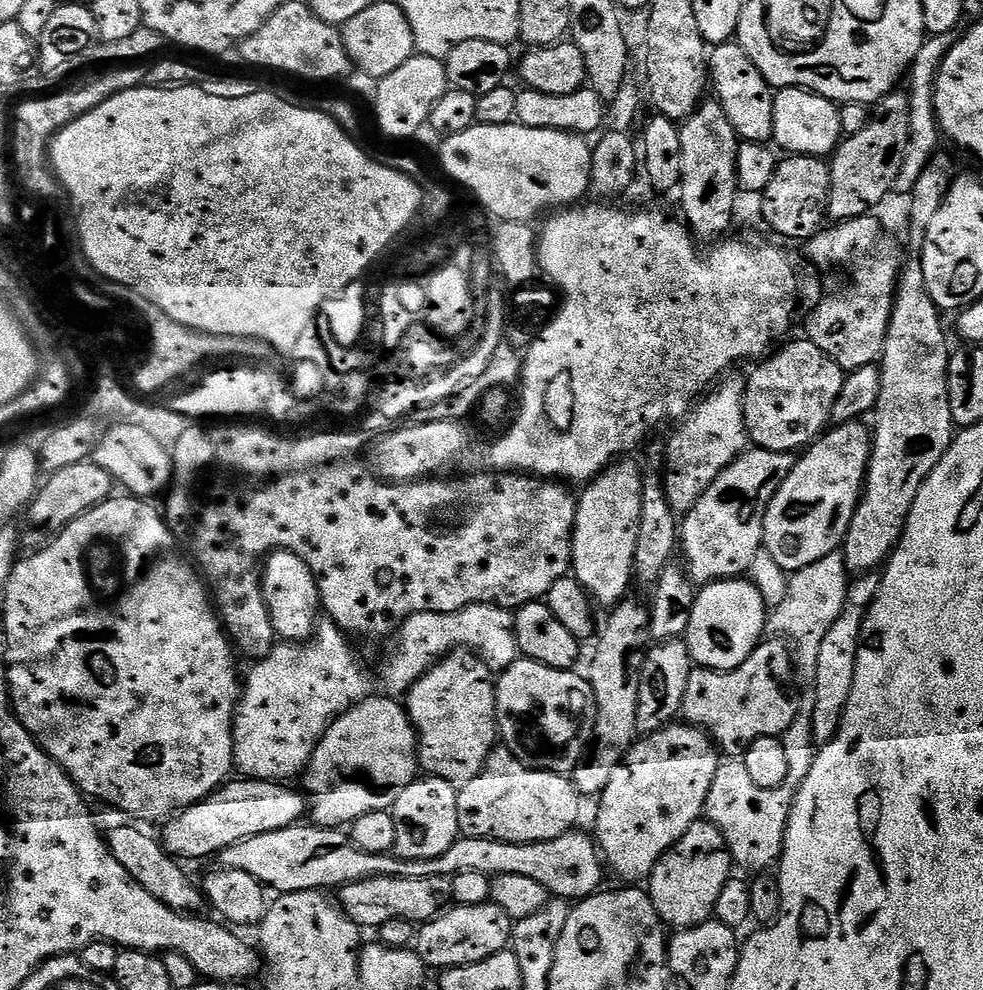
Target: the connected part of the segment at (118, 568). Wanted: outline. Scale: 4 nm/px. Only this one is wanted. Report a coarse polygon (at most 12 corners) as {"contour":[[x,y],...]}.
{"contour":[[147,499],[15,561],[20,725],[136,822],[233,775],[237,657]]}

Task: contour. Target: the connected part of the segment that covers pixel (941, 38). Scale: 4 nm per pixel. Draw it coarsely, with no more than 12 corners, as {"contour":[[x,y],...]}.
{"contour":[[957,31],[927,37],[908,72],[910,139],[895,191],[939,149],[936,78]]}

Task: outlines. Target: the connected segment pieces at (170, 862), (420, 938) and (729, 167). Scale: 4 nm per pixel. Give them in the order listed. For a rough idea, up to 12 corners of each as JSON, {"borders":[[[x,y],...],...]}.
{"borders":[[[116,828],[109,850],[158,902],[205,907],[201,885],[157,837]],[[497,904],[452,906],[419,925],[429,969],[482,962],[509,947]],[[719,100],[680,124],[683,219],[727,233],[742,141]]]}

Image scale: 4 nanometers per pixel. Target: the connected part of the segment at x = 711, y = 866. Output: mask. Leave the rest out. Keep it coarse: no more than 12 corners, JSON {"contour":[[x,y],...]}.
{"contour":[[701,818],[646,881],[669,929],[713,919],[734,861]]}

